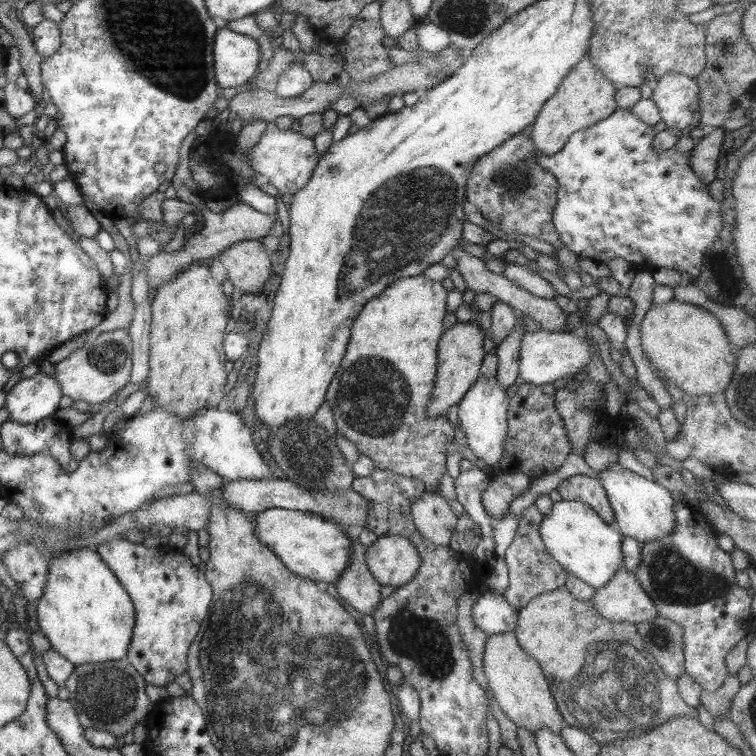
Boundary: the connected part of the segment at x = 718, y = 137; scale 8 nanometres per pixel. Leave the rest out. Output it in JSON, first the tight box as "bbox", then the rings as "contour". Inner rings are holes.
{"bbox":[689,128,724,186],"contour":[[[715,128],[702,137],[701,142],[689,152],[689,164],[696,177],[706,186],[716,179],[716,168],[724,140],[724,129]]]}

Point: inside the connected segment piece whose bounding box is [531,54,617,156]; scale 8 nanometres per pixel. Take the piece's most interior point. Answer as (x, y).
(585, 96)

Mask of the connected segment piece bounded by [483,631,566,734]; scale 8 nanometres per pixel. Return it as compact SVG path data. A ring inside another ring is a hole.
M516 632L488 636L483 662L484 673L496 702L514 724L524 726L534 734L540 726L548 726L548 730L561 734L566 722L550 691L545 670L534 658L522 651Z

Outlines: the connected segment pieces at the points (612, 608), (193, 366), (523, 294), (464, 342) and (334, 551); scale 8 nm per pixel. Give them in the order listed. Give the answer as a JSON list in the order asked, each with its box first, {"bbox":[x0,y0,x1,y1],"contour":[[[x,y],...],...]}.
[{"bbox":[591,568,657,625],"contour":[[[618,568],[612,580],[595,590],[591,599],[608,621],[638,625],[656,618],[657,608],[640,584],[635,572]]]},{"bbox":[146,262,230,420],"contour":[[[192,262],[186,270],[180,270],[180,274],[176,274],[176,278],[170,280],[168,283],[163,283],[163,286],[156,290],[156,297],[151,303],[151,327],[150,327],[150,346],[149,346],[149,367],[151,371],[149,372],[149,377],[147,378],[148,384],[146,387],[146,393],[150,395],[150,398],[154,398],[155,408],[166,408],[168,412],[172,412],[180,418],[180,420],[188,420],[192,418],[194,414],[198,414],[200,410],[203,410],[206,406],[220,406],[226,400],[226,391],[224,391],[224,386],[226,386],[227,376],[229,374],[230,363],[228,362],[225,352],[223,342],[226,334],[226,326],[228,326],[228,314],[230,298],[226,297],[223,292],[222,281],[214,278],[210,266],[204,266],[199,264],[199,262]]]},{"bbox":[452,246,570,333],"contour":[[[461,246],[454,247],[452,254],[457,262],[455,269],[462,274],[462,277],[464,277],[468,284],[469,290],[473,290],[475,293],[488,293],[496,297],[497,300],[502,300],[504,304],[508,304],[508,306],[511,306],[517,312],[521,311],[523,314],[526,314],[526,316],[530,316],[530,318],[536,320],[536,322],[540,322],[542,330],[570,333],[570,330],[566,329],[566,322],[568,322],[567,314],[560,309],[554,299],[533,296],[520,286],[513,284],[508,278],[486,269],[484,260],[464,251]]]},{"bbox":[426,322,486,417],"contour":[[[457,322],[440,337],[437,354],[435,384],[426,406],[428,417],[446,416],[450,406],[460,404],[470,387],[478,380],[479,370],[484,360],[484,336],[486,331],[480,329],[477,322]]]},{"bbox":[254,508,352,584],"contour":[[[269,508],[254,514],[256,535],[261,543],[272,549],[289,571],[306,579],[336,584],[348,568],[352,556],[352,541],[344,535],[342,526],[332,520],[304,510]]]}]

